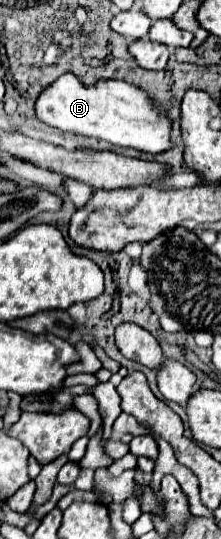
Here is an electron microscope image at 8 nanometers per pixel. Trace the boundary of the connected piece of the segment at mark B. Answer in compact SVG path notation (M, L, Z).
M62 74L40 94L36 114L40 122L60 128L62 132L100 138L116 146L128 146L148 154L160 154L172 148L172 118L156 106L148 92L122 80L104 80L98 82L98 86L84 86L74 74Z

